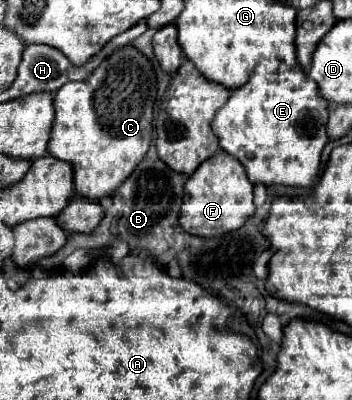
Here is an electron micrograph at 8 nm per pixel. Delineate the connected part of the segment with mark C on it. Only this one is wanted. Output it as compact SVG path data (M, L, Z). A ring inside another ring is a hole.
M133 46L115 50L83 82L73 82L57 90L53 98L55 120L47 152L59 160L71 162L75 190L87 200L113 196L127 180L127 174L145 158L153 138L153 104L157 78L149 60Z

